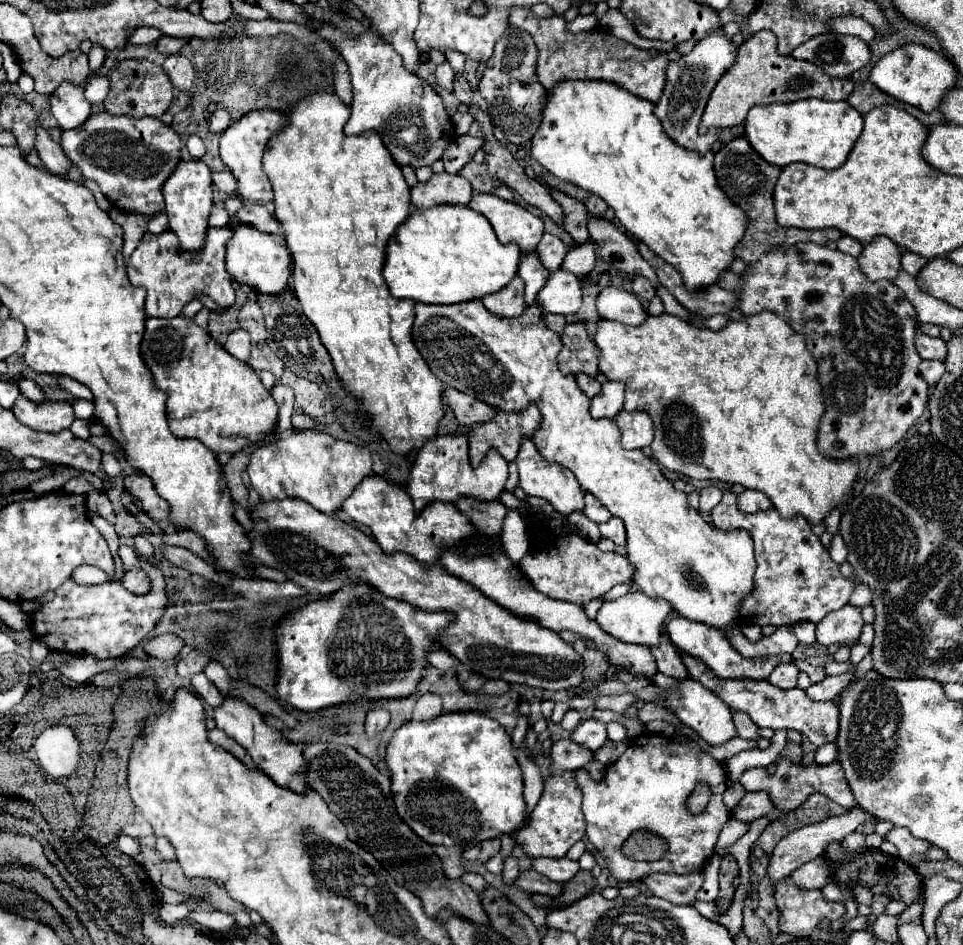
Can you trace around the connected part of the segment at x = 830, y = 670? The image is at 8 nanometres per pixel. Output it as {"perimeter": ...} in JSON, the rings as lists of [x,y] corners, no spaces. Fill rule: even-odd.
{"perimeter":[[[850,660],[843,663],[830,661],[825,665],[825,673],[827,676],[836,676],[836,675],[840,675],[845,672],[848,672],[852,668],[853,668],[853,665],[850,662]]]}

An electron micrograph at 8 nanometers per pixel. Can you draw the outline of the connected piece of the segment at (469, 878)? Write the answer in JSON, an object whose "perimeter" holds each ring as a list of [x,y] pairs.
{"perimeter":[[[472,871],[464,873],[464,875],[462,875],[462,881],[464,881],[464,883],[468,883],[468,885],[470,885],[474,891],[478,891],[478,893],[482,893],[482,891],[484,891],[484,887],[486,887],[484,877],[482,877],[482,875],[478,875],[478,873],[472,873]]]}

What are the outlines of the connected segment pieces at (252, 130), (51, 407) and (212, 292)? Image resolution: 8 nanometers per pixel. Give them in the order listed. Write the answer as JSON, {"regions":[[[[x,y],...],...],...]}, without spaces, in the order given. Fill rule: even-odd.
{"regions":[[[[258,109],[240,117],[220,137],[220,157],[236,177],[238,193],[250,201],[256,201],[256,203],[272,201],[272,187],[268,183],[268,177],[262,171],[262,153],[264,153],[264,143],[268,143],[270,135],[276,133],[282,125],[284,125],[284,115],[280,111]]],[[[18,397],[12,411],[20,423],[36,431],[48,431],[48,433],[58,433],[62,429],[68,429],[76,419],[72,405],[62,401],[46,401],[42,405],[36,405],[26,397]]],[[[210,227],[206,231],[202,249],[190,253],[179,250],[179,240],[172,231],[167,230],[159,235],[147,231],[126,263],[130,283],[134,287],[146,289],[146,315],[172,319],[180,315],[182,307],[188,301],[192,301],[198,293],[206,293],[220,307],[230,307],[234,303],[234,289],[232,277],[226,271],[224,261],[224,247],[230,237],[232,233],[226,227],[224,229]]]]}

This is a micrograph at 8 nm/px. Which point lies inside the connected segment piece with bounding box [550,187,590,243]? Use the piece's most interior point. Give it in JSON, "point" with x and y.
{"point":[575,219]}

